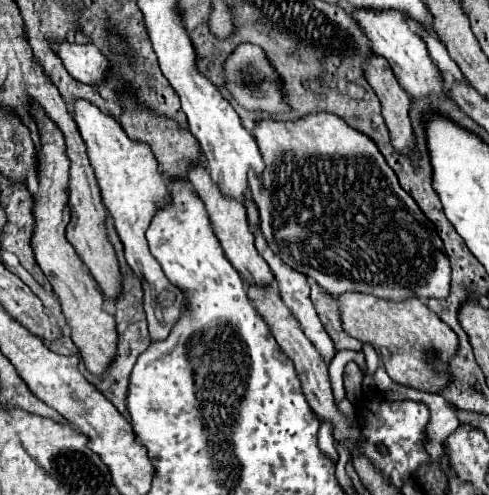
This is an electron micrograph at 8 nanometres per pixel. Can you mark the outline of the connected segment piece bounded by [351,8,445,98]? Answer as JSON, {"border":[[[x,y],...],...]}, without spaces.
{"border":[[[351,8],[351,14],[353,14],[355,22],[359,24],[359,28],[363,28],[363,34],[369,36],[371,50],[375,54],[383,56],[391,64],[395,76],[399,78],[401,86],[405,88],[405,92],[411,98],[445,92],[443,76],[441,76],[439,68],[431,62],[425,42],[415,34],[415,30],[409,26],[407,18],[401,16],[401,12],[395,12],[395,10],[367,12],[367,8]]]}

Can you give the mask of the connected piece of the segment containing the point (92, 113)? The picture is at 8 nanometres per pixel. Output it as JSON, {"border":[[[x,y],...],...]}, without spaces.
{"border":[[[75,100],[73,102],[73,118],[79,126],[79,134],[87,144],[87,154],[91,160],[91,166],[95,168],[97,182],[101,186],[103,202],[115,222],[117,234],[125,246],[125,258],[127,264],[135,274],[143,276],[143,290],[145,290],[145,312],[149,322],[149,336],[151,340],[165,338],[175,322],[179,320],[179,314],[183,312],[183,292],[175,288],[169,278],[163,274],[159,262],[151,256],[145,232],[149,228],[149,222],[153,214],[167,204],[167,182],[163,174],[159,172],[157,160],[153,158],[151,150],[143,142],[131,140],[121,124],[101,112],[95,104],[87,100]]]}

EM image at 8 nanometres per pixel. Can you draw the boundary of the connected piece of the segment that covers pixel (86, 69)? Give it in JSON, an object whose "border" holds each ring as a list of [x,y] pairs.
{"border":[[[51,44],[61,58],[65,70],[83,84],[99,84],[109,68],[109,60],[97,50],[95,44]]]}

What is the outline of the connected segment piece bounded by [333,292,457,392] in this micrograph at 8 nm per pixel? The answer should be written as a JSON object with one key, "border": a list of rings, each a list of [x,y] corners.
{"border":[[[345,292],[343,296],[333,296],[333,300],[337,300],[339,304],[343,330],[359,342],[371,344],[383,360],[387,374],[395,382],[425,392],[439,392],[451,382],[451,378],[445,372],[437,374],[431,370],[429,354],[437,354],[443,360],[443,364],[449,364],[457,350],[457,336],[447,324],[443,324],[443,320],[439,320],[435,312],[427,308],[427,304],[423,304],[417,298],[401,302],[379,300],[377,296],[359,292]]]}

